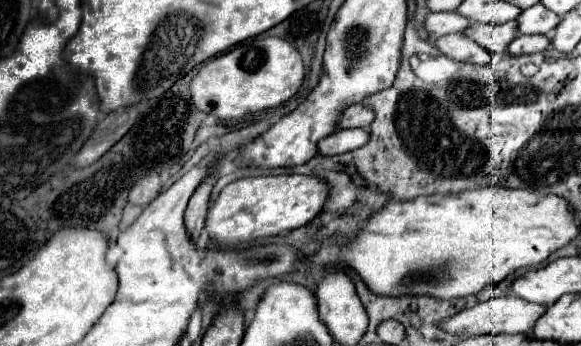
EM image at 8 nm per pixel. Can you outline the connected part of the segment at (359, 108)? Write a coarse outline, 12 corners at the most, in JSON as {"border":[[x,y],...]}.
{"border":[[352,104],[340,116],[338,128],[366,128],[374,112]]}

